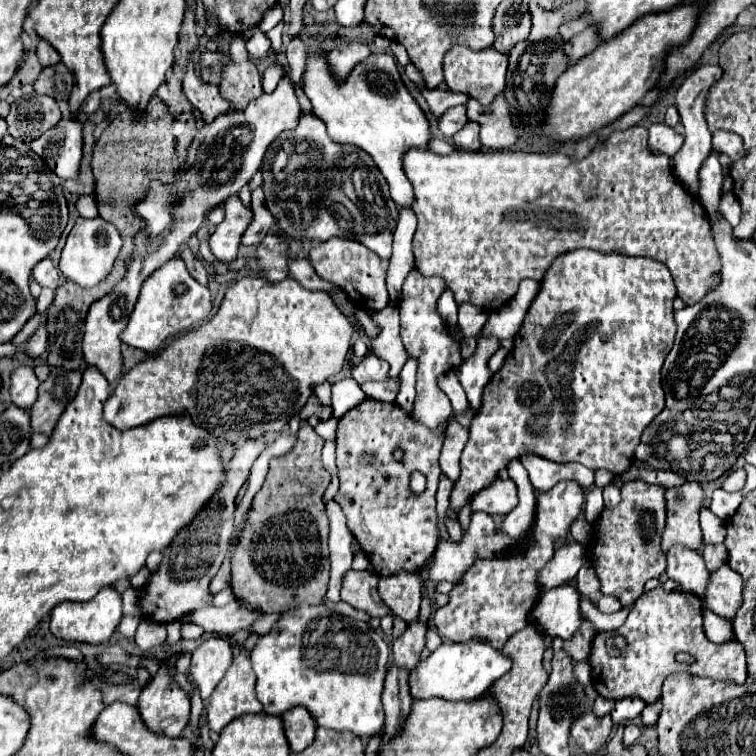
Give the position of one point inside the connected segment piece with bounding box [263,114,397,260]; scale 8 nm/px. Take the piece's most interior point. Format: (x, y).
(317, 204)

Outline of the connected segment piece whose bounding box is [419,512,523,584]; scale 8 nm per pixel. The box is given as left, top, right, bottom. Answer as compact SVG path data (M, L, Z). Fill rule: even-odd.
M471 512L471 522L469 522L469 528L463 530L461 542L453 542L451 538L441 540L439 548L433 556L431 568L421 570L419 578L421 578L421 582L435 582L435 584L441 580L455 582L455 580L459 580L459 576L463 576L463 568L467 568L467 564L471 564L471 560L475 560L475 556L497 556L499 552L507 552L507 548L511 548L511 544L523 544L523 538L513 540L513 538L497 532L495 522L489 514Z

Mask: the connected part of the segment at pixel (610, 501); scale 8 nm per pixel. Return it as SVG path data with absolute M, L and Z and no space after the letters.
M607 484L603 490L603 500L605 500L605 508L609 506L617 506L621 502L621 492L615 484Z

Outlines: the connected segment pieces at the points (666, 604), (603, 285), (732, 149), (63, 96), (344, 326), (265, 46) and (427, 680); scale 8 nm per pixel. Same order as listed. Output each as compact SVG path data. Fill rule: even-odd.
M661 588L645 592L631 608L625 624L619 630L613 632L599 632L593 638L593 650L589 654L589 666L593 672L593 686L599 692L599 696L609 698L609 700L621 700L623 696L639 696L645 704L655 704L657 700L661 700L661 686L665 682L667 676L687 670L695 676L701 678L711 678L711 680L723 680L723 682L733 682L733 684L745 684L747 680L747 664L745 664L745 650L739 642L729 642L729 644L713 644L705 632L703 632L703 602L699 596L691 594L691 592L665 592ZM609 636L623 636L627 640L627 650L617 656L611 658L605 650L605 642ZM685 652L691 654L695 658L693 666L687 664L679 664L675 662L675 654Z
M571 250L567 254L557 256L553 260L553 264L547 268L547 272L541 280L541 288L527 310L527 316L523 320L521 330L515 336L513 352L507 356L503 368L497 374L493 374L491 382L487 384L487 388L483 392L483 406L471 422L469 442L467 442L463 456L461 456L461 478L459 478L459 482L455 482L453 492L451 492L451 510L459 512L469 496L483 490L499 474L499 470L507 466L507 462L511 458L519 458L523 454L539 454L543 458L551 458L553 462L579 462L591 470L607 468L617 476L627 472L635 460L635 448L641 442L643 430L665 408L665 392L661 388L661 366L663 366L663 360L673 346L673 338L675 338L675 330L677 330L675 320L673 320L675 296L677 296L677 292L675 292L671 272L665 264L661 264L657 260L643 258L643 256L601 254L595 250Z
M717 130L713 134L713 148L717 152L723 152L731 158L731 162L739 160L743 156L743 142L741 136L735 132L727 132L727 130Z
M65 64L47 66L33 86L37 94L45 94L55 100L69 100L73 90L73 74L65 68Z
M245 276L229 286L221 308L207 324L173 340L161 354L135 364L119 380L105 402L103 414L105 420L119 430L141 426L161 416L187 412L195 424L211 430L221 440L231 440L231 436L247 440L279 432L299 408L305 406L313 386L325 382L343 368L347 352L351 350L351 336L353 324L327 292L311 292L295 278L269 284L261 276Z
M257 28L255 34L247 40L247 52L253 58L265 58L269 52L269 38Z
M479 638L465 642L443 642L427 660L421 660L409 674L409 688L415 700L419 698L445 698L445 700L475 700L487 688L493 686L505 672L509 672L511 660L495 650L489 642Z

